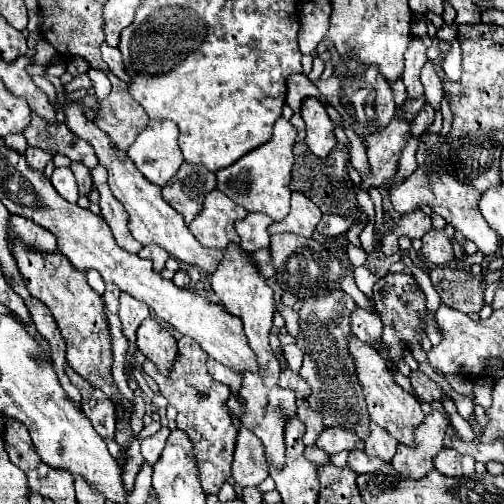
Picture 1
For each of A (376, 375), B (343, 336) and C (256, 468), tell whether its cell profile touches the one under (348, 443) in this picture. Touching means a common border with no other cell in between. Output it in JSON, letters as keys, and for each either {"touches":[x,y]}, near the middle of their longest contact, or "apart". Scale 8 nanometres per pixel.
{"A":"apart","B":{"touches":[348,430]},"C":"apart"}

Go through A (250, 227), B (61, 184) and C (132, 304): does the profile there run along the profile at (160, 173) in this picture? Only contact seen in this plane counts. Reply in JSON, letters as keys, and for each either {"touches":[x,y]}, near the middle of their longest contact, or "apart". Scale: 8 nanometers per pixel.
{"A":"apart","B":"apart","C":"apart"}

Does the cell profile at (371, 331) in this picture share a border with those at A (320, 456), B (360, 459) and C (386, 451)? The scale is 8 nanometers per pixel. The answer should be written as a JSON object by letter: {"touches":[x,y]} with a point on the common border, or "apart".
{"A":"apart","B":"apart","C":"apart"}

